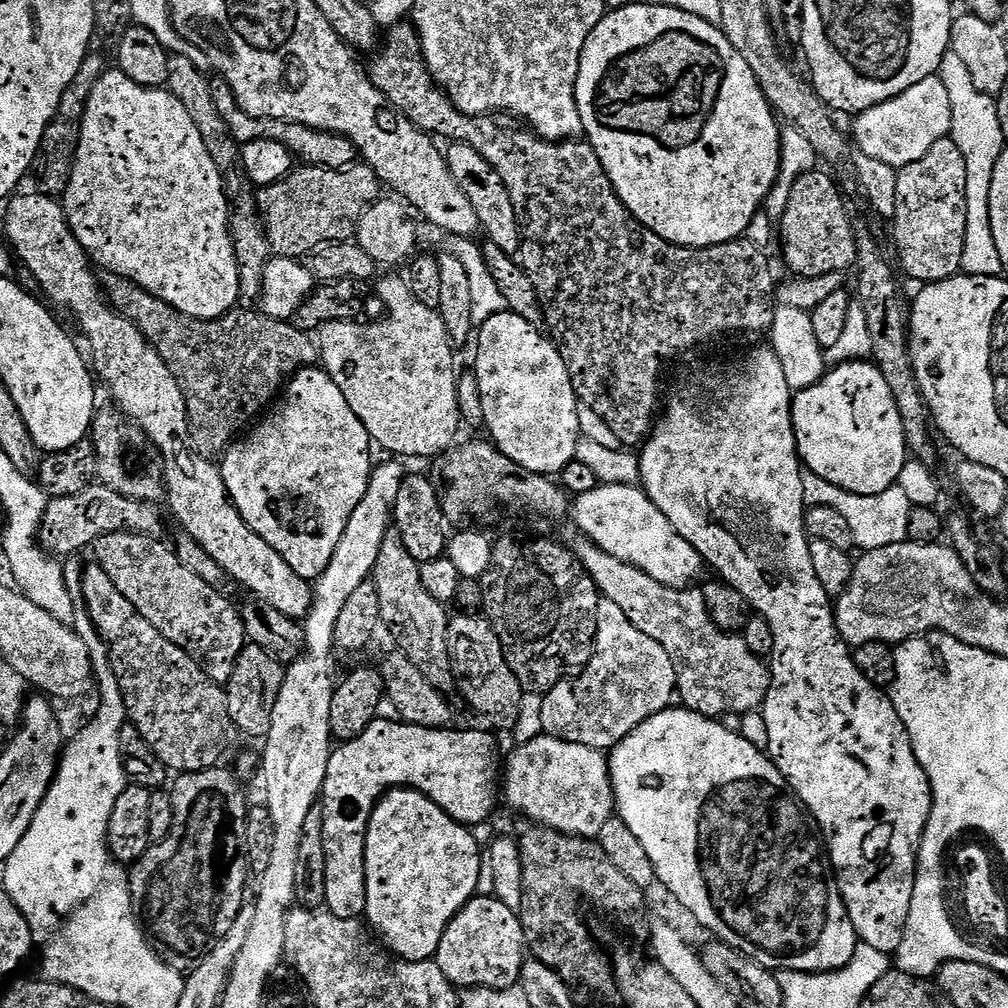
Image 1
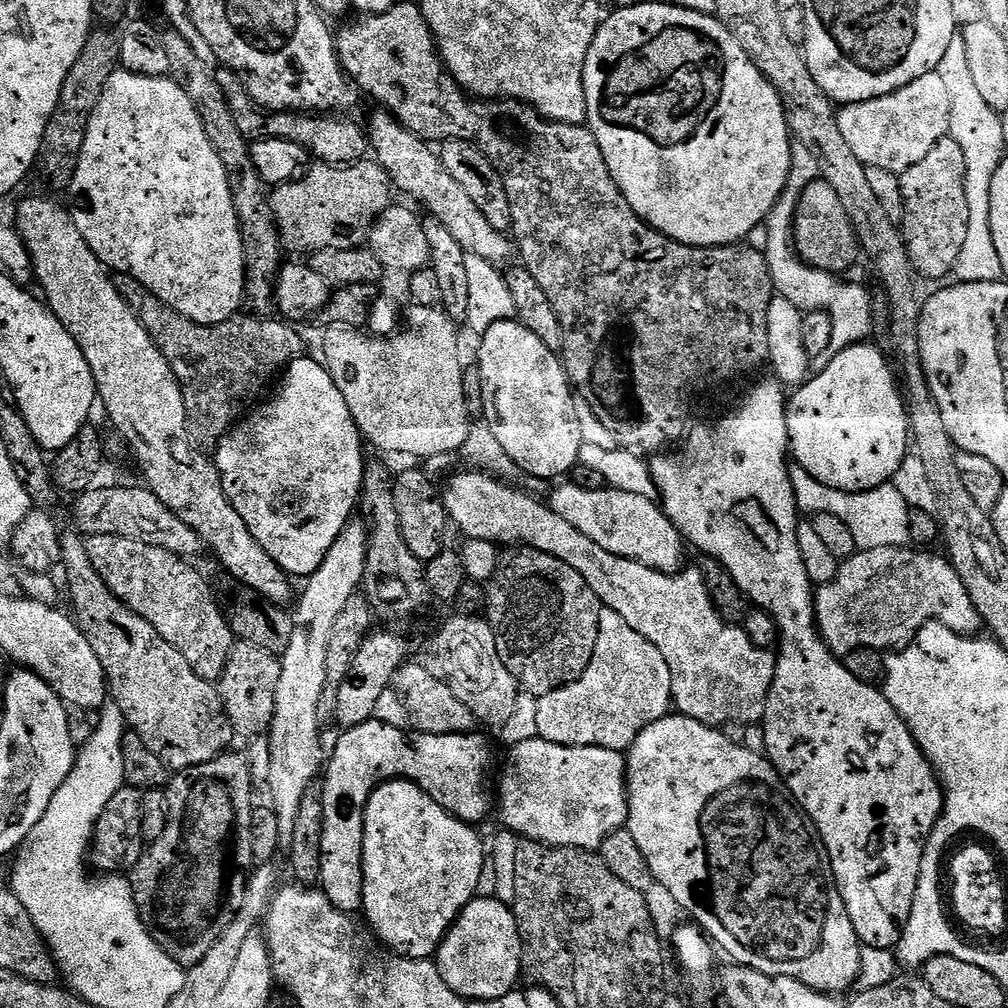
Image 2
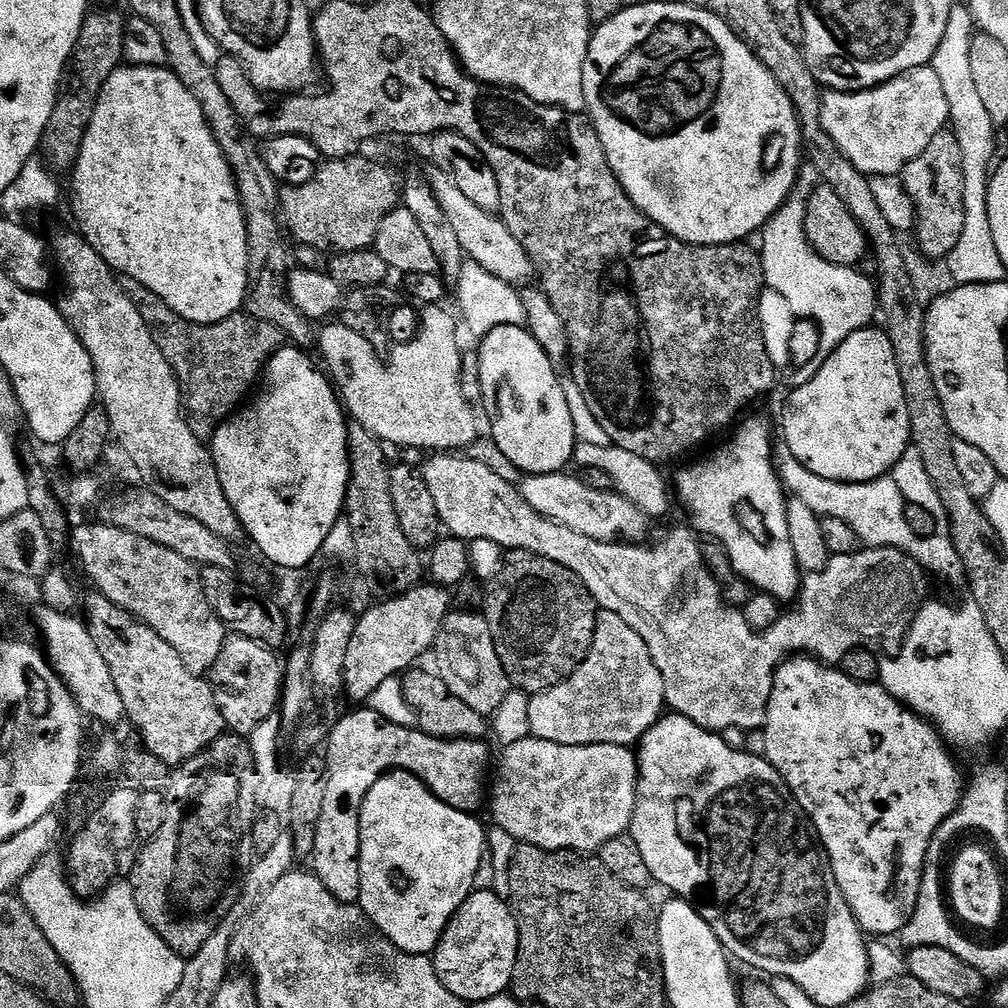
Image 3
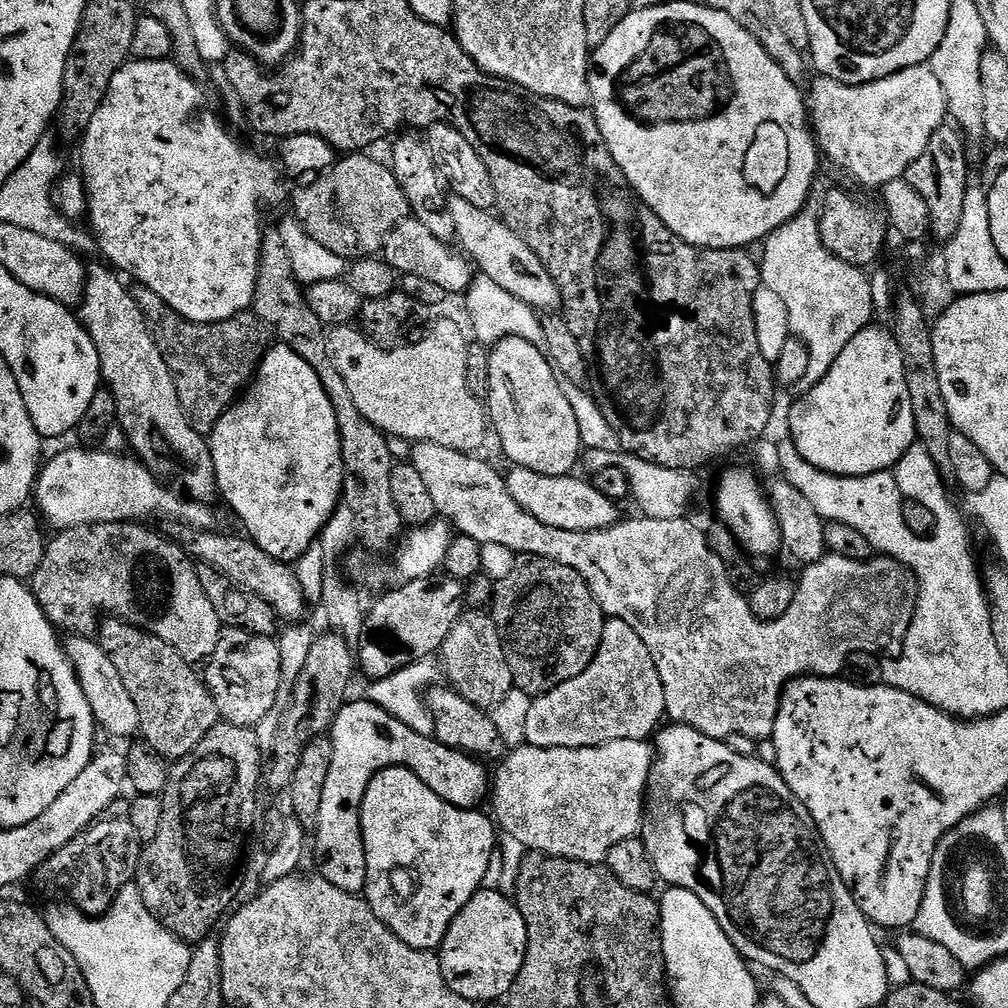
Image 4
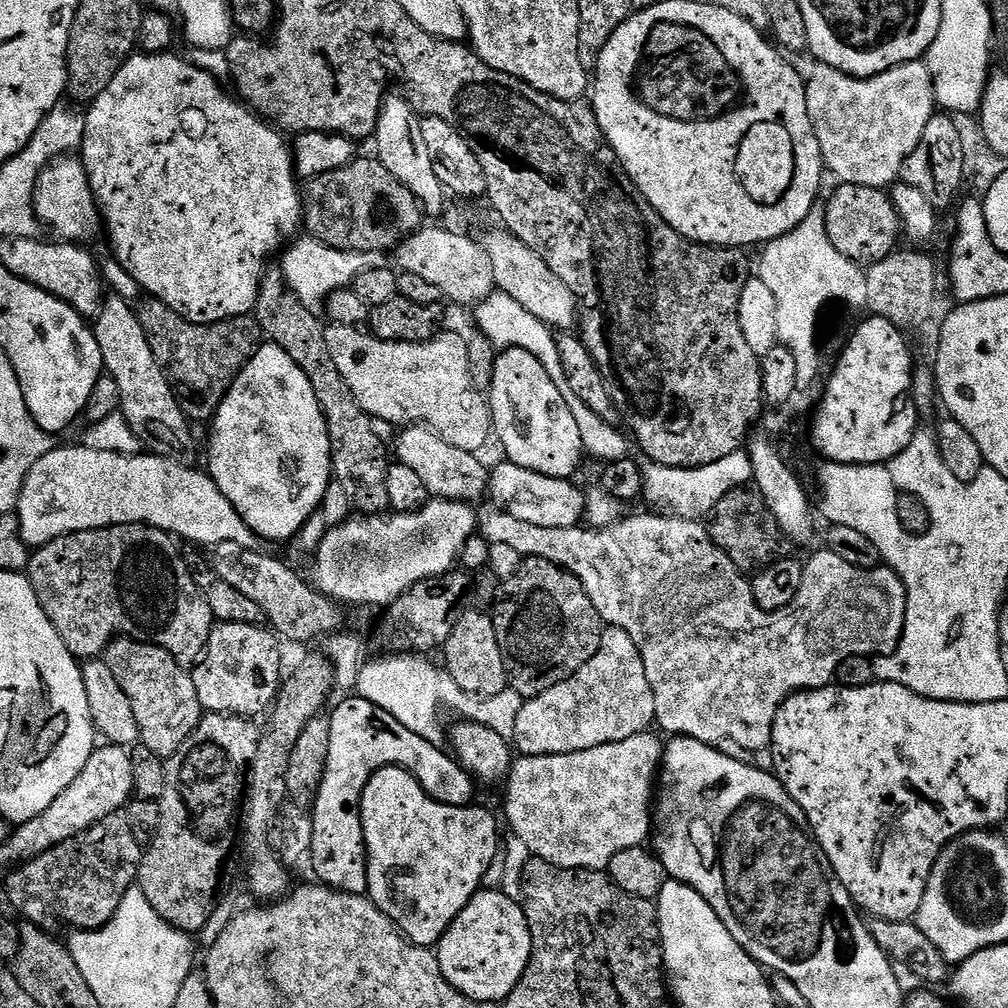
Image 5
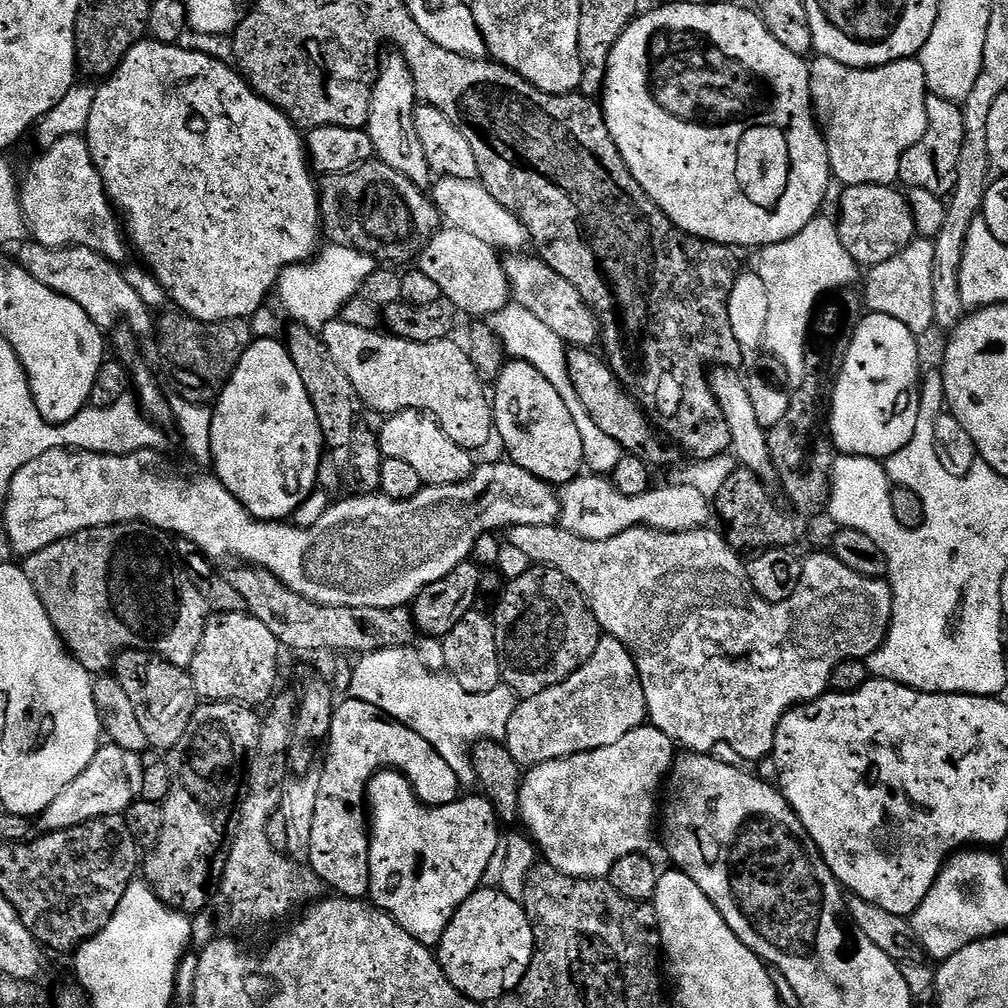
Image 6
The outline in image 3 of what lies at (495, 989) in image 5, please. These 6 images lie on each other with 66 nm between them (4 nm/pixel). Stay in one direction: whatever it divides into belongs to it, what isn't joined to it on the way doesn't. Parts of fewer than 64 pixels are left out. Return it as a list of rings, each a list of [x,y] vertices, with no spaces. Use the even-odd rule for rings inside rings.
[[[473,891],[466,902],[456,911],[451,922],[440,939],[440,945],[434,953],[434,963],[438,978],[442,978],[442,986],[450,990],[458,998],[467,1000],[469,1005],[479,1006],[484,1000],[495,996],[503,996],[511,989],[512,975],[520,958],[520,935],[516,925],[516,916],[512,913],[512,905],[507,899],[496,895],[495,891]]]

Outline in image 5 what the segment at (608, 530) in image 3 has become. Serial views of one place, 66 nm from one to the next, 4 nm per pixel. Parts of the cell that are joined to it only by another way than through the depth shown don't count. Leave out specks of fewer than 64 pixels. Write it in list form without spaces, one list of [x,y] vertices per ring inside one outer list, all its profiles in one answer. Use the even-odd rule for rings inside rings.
[[[501,462],[490,472],[488,492],[497,500],[499,507],[530,526],[550,526],[551,528],[575,528],[585,519],[585,493],[575,488],[572,480],[550,478],[546,474],[534,474],[517,464]]]

